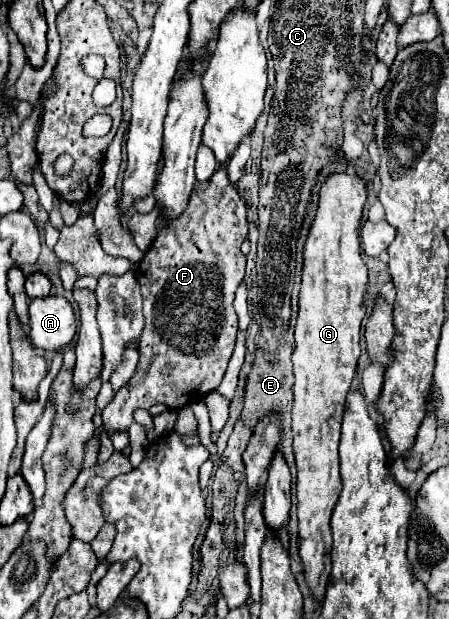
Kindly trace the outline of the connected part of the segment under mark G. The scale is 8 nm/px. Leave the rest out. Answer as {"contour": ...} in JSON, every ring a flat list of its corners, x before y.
{"contour":[[339,172,331,174,319,192,319,206,311,230,307,234,303,250,303,272,301,272,301,292,299,292,299,316,295,324,295,352,293,352,293,372,295,372,295,404,293,404,293,452,297,460,297,516,299,516,299,554,305,566,305,580,315,596,321,600,325,594,325,584,331,574,331,528,329,520,339,500,341,474,339,474,339,436,341,420,347,392,353,382,359,360,359,332,365,316,367,300,367,266,361,258,361,236,359,226,363,218,363,206,367,202,367,182,361,176]]}

